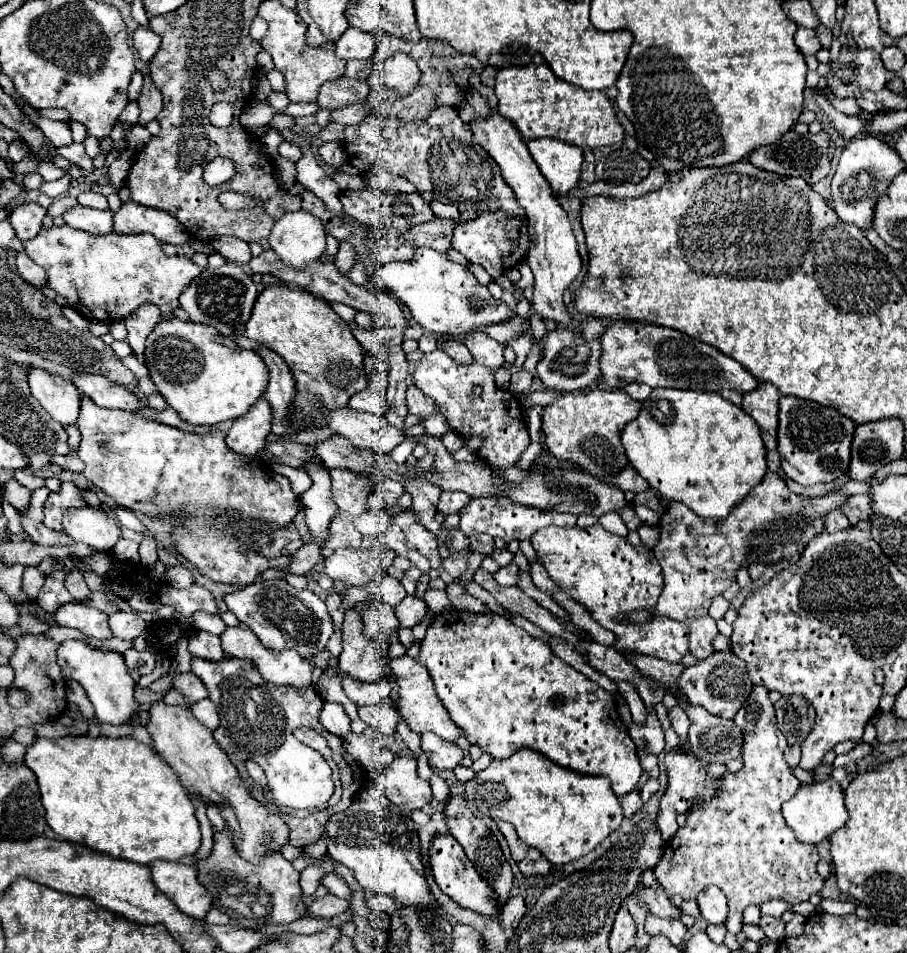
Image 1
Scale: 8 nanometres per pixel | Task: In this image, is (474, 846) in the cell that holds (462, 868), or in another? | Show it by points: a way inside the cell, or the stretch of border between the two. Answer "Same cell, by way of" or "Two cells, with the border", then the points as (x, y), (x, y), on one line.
Two cells, with the border (448, 835), (453, 836), (463, 847), (467, 858), (475, 865), (477, 872), (489, 883), (489, 886), (495, 890), (501, 904)

